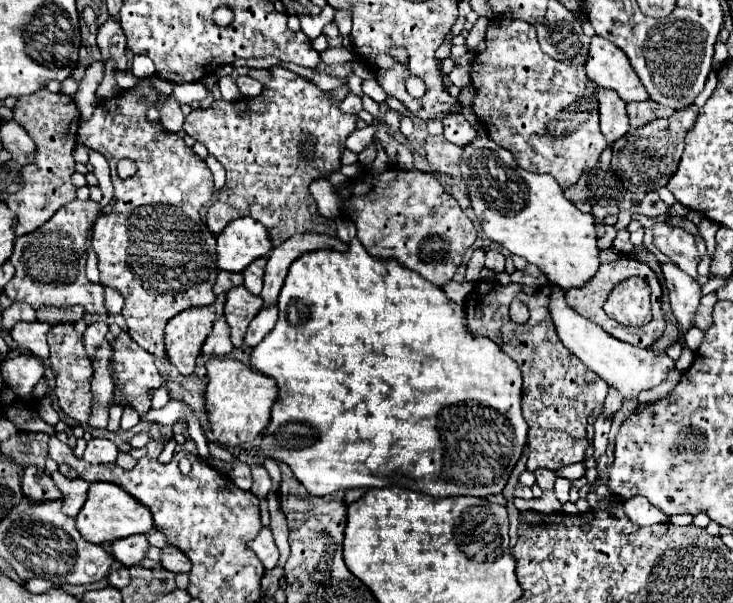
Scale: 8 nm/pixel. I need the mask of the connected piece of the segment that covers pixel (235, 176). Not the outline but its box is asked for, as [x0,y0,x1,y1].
[182,66,358,246]

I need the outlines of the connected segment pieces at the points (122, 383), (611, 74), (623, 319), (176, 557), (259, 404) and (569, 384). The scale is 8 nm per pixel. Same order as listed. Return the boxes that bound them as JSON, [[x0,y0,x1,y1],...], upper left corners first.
[[112,332,162,414],[586,36,648,102],[606,278,652,325],[160,546,190,574],[206,358,278,446],[466,280,608,472]]

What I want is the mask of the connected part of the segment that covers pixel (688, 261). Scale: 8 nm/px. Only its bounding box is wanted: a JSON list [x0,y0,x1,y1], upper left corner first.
[652,220,700,278]

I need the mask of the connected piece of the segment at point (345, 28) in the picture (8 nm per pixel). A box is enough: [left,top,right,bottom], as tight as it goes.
[334,10,352,36]

